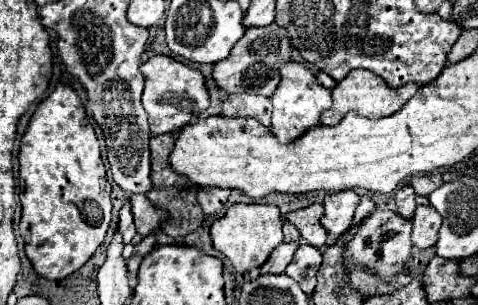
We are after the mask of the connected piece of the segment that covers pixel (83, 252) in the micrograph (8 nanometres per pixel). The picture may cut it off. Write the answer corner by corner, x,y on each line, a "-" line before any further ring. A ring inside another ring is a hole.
57,84
53,94
45,98
31,116
19,148
19,178
25,184
21,196
23,216
19,222
19,234
25,240
25,254
39,276
47,280
63,280
79,270
103,244
111,222
111,186
105,178
99,142
79,96
69,86

